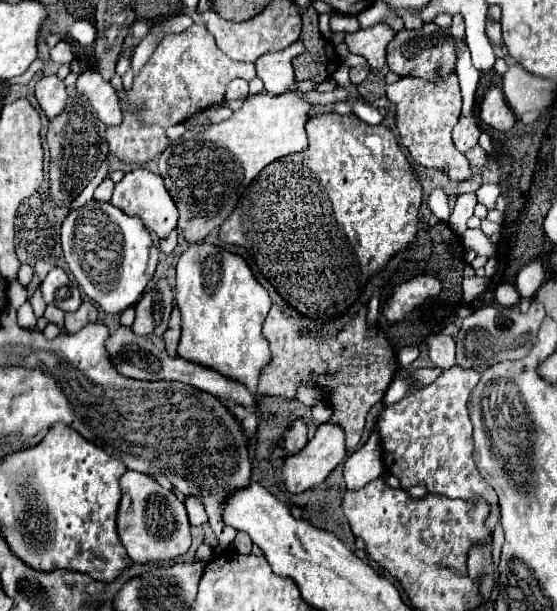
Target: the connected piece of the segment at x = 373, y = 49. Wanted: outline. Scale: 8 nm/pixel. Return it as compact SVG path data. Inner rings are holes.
M378 23L366 31L348 33L344 43L350 53L362 55L372 69L380 69L386 63L386 45L394 37L394 31L386 23Z

